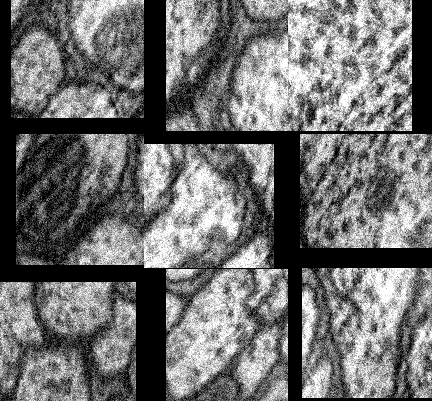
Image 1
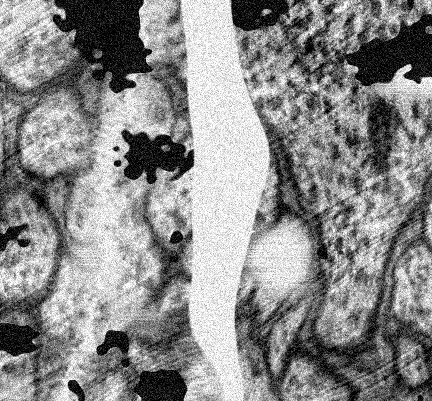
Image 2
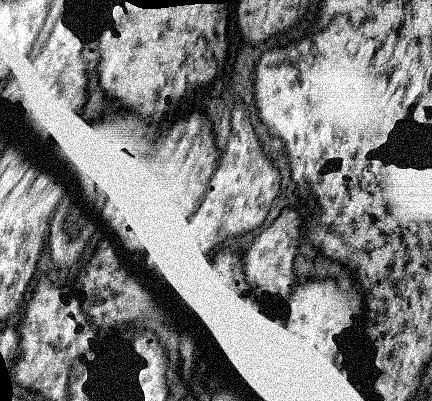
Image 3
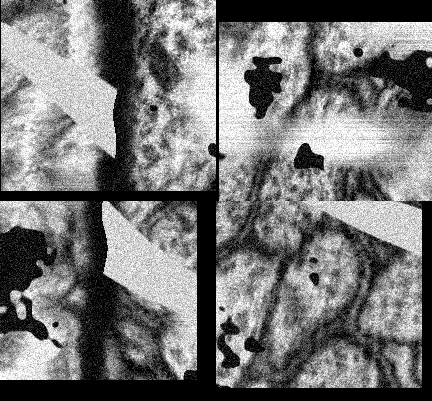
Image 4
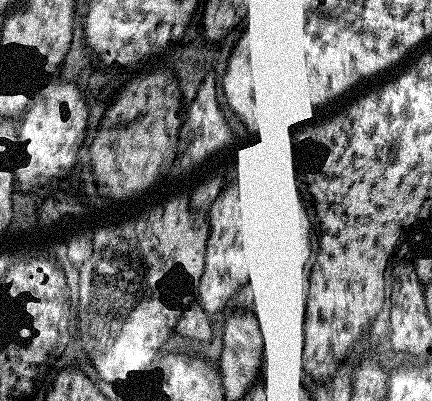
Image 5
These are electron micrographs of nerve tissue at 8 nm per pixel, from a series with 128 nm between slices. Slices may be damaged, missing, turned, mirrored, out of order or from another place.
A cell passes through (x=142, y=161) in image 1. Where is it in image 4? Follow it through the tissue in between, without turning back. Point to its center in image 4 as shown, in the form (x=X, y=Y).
(x=413, y=290)

